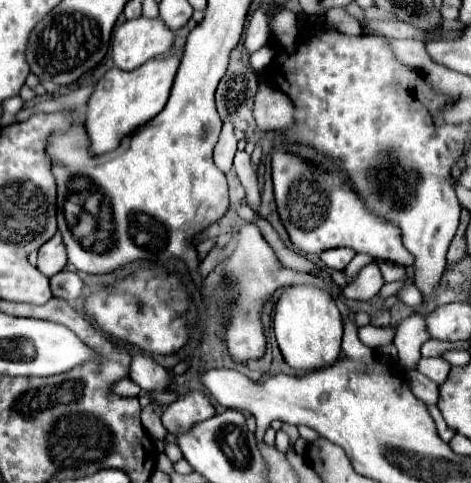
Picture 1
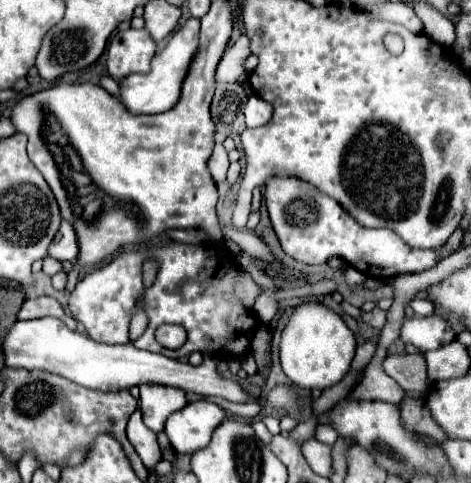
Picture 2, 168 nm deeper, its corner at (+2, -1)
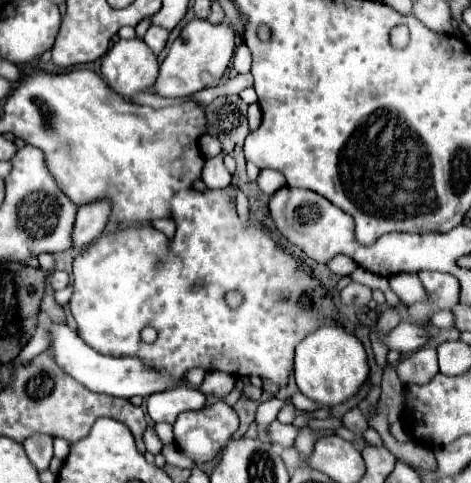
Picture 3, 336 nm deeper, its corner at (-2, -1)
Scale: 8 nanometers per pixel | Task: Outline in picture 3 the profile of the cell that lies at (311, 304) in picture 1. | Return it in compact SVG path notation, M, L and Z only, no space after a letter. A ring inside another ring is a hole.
M324 324L296 346L294 378L300 392L310 400L326 404L330 408L350 400L360 390L368 374L370 368L362 342L342 326Z

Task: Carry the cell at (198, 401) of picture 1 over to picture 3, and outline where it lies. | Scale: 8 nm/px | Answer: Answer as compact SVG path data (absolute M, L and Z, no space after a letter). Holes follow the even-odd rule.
M218 400L216 404L206 406L202 410L182 412L174 422L174 442L192 462L210 462L232 438L236 428L238 428L238 414L224 400Z

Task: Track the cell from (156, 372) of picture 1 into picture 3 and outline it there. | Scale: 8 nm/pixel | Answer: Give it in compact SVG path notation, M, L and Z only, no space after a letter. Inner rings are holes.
M180 386L174 390L166 390L166 392L158 392L148 396L146 404L148 404L148 414L150 418L158 424L158 422L168 422L174 424L178 414L186 412L186 410L200 410L204 408L206 396L190 386Z

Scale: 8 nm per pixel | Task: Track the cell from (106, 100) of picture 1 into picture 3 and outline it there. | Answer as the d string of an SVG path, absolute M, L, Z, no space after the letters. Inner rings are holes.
M194 18L188 22L180 36L172 42L168 56L160 64L160 74L154 82L154 94L162 98L188 98L204 88L216 86L228 68L234 52L234 30L228 24L210 24L208 20Z

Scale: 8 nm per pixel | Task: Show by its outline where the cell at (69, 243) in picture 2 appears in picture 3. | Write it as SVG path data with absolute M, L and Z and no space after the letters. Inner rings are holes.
M92 202L86 206L80 206L76 212L76 222L74 222L74 230L72 230L72 248L82 250L88 244L94 242L94 238L98 238L108 222L108 202Z

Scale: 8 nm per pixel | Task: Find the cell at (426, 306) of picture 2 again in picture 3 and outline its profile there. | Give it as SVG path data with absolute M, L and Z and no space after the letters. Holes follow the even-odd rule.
M438 310L436 314L432 314L430 322L436 328L452 328L452 312L450 310Z

